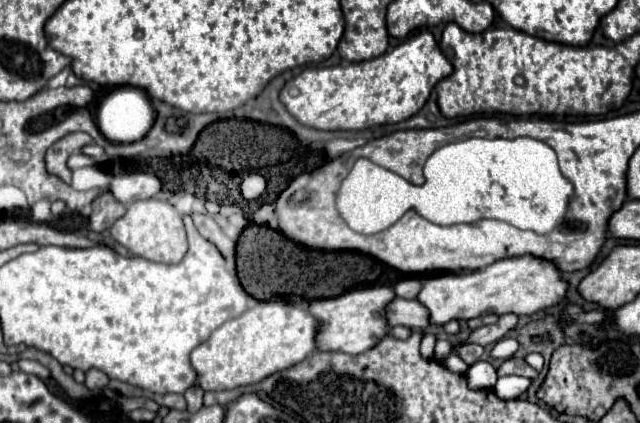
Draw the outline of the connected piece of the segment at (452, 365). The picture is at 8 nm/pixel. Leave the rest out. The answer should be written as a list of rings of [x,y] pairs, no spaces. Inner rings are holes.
[[[454,351],[454,353],[450,353],[450,357],[446,359],[446,363],[444,363],[448,369],[452,369],[452,371],[456,371],[456,373],[466,373],[466,365],[464,365],[464,361],[462,361],[462,357],[458,355],[458,351]]]

